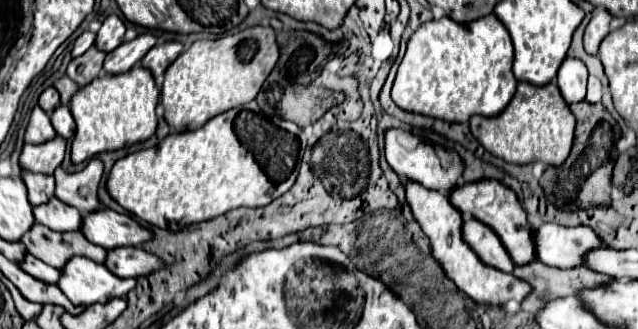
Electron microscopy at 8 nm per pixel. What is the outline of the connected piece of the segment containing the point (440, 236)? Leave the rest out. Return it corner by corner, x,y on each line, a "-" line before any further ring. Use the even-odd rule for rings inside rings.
409,181
407,183
407,203
411,205
413,217
423,227
423,233
431,241
433,259
441,265
441,269
445,269
445,275
465,295
473,297
473,301
477,301
481,305
487,305
487,307
503,307
511,299
517,301
517,303
523,303
523,299
531,293
527,281
521,281
519,277
513,277
513,275
505,275
505,273
485,265
473,253
473,249
469,249
469,245
465,245
465,241
461,237
463,215
459,213
457,207
451,205
447,195
441,195
439,191
431,191
431,189
425,189
423,185
417,185
417,183

